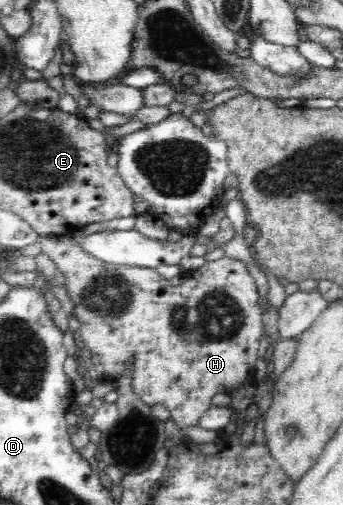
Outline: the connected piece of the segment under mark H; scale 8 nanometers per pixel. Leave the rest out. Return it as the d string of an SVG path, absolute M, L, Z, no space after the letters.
M38 235L36 242L41 244L42 256L46 256L50 259L50 261L56 265L57 272L62 273L65 277L66 284L64 287L66 287L71 300L74 302L74 305L76 305L76 309L74 309L74 313L76 313L75 317L81 323L76 337L84 341L86 347L90 349L94 369L99 374L102 374L103 378L117 379L121 376L124 367L126 367L126 361L131 359L134 369L131 382L134 393L138 396L138 399L142 400L148 407L156 404L166 405L170 410L172 420L176 422L179 428L189 428L198 425L204 412L212 405L211 397L214 397L216 393L225 393L230 396L237 387L240 387L240 385L246 383L246 381L248 382L254 379L256 371L255 364L257 361L256 353L260 345L260 340L263 337L262 320L260 320L260 305L258 303L258 292L255 280L250 276L246 265L242 261L227 256L215 261L207 261L201 267L195 269L195 271L183 273L182 284L173 287L168 280L163 279L152 268L112 265L101 262L84 252L78 241L71 241L66 237Z

